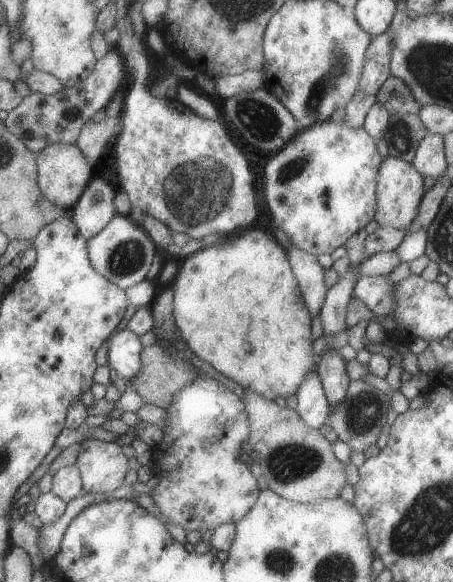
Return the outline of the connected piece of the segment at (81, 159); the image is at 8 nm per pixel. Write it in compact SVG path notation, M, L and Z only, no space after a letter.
M52 143L36 154L36 182L49 203L57 207L71 209L83 193L87 181L96 169L91 167L83 153L75 144Z

